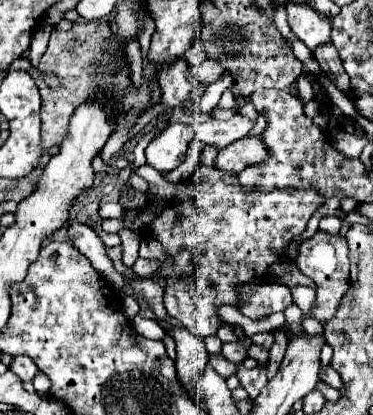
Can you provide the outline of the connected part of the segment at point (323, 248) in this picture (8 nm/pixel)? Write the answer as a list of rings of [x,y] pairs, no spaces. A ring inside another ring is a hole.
[[[318,230],[312,240],[304,242],[300,246],[300,254],[296,258],[296,264],[316,284],[316,300],[314,300],[314,306],[308,316],[312,316],[320,322],[328,322],[336,314],[342,298],[346,296],[346,292],[350,288],[350,262],[348,262],[346,240],[340,236],[324,234]]]

